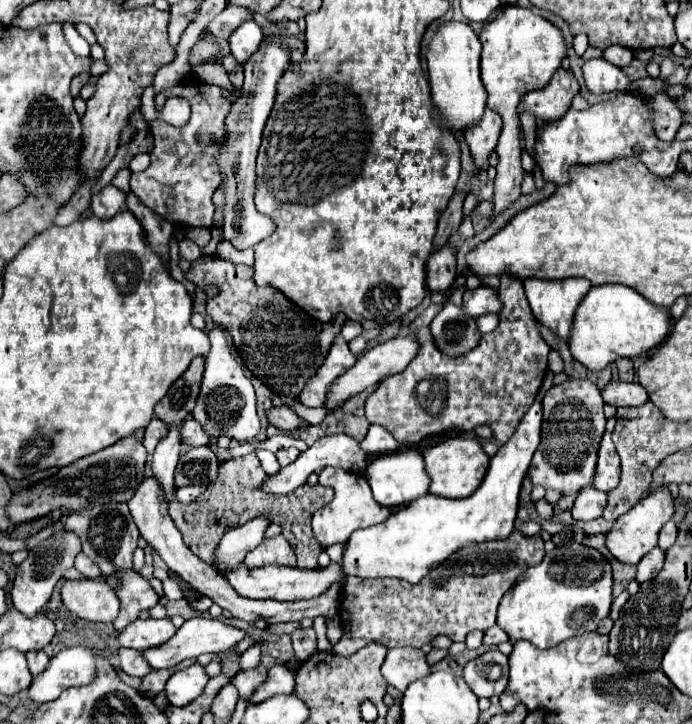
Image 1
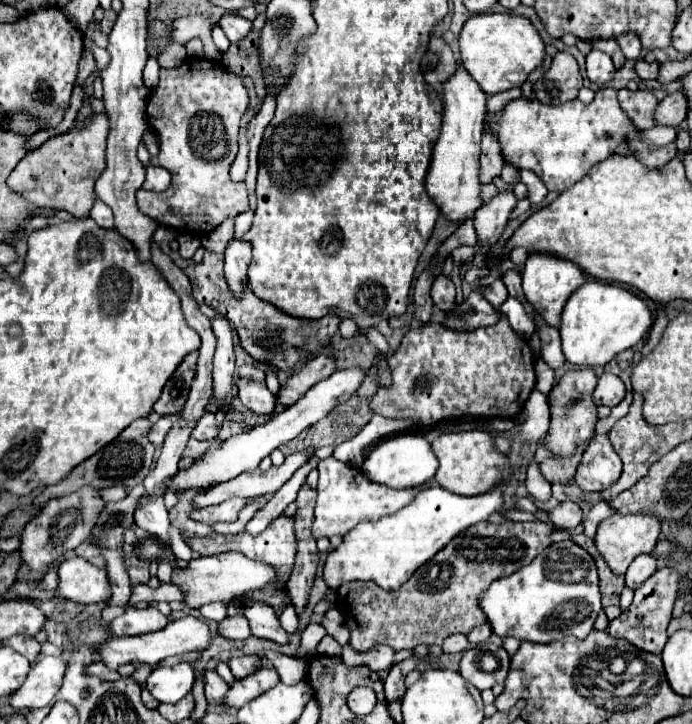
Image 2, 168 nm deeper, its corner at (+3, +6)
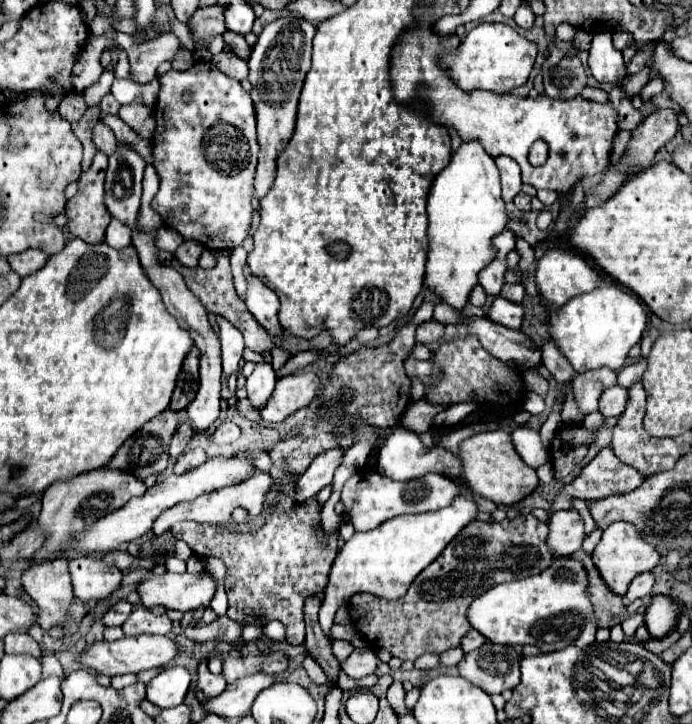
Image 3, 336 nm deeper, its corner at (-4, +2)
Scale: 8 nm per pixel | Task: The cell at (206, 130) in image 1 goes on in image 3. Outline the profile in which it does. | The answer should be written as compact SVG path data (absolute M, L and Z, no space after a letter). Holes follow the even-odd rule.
M196 61L188 71L176 71L170 69L160 79L160 97L154 107L154 119L156 119L156 133L154 133L154 167L160 177L160 191L152 199L152 209L162 217L162 223L170 229L176 229L184 239L196 239L208 249L232 249L240 245L246 235L250 233L250 221L252 221L252 199L254 199L254 177L256 177L256 165L258 165L258 139L256 139L256 117L254 117L254 105L250 99L250 93L246 93L240 85L240 81L226 77L218 67L214 67L208 61Z

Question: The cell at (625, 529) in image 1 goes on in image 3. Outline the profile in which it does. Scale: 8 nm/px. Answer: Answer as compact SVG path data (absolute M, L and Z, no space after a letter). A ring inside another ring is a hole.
M612 523L604 529L600 543L596 545L592 559L604 579L604 583L618 595L624 595L630 581L644 571L652 571L660 563L660 553L628 523Z

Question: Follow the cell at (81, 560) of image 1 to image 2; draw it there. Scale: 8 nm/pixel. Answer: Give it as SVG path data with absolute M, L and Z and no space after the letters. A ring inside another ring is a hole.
M83 541L75 553L83 559L87 559L89 563L93 563L95 567L105 567L105 557L101 557L101 553L97 553L97 547L91 543L91 541Z

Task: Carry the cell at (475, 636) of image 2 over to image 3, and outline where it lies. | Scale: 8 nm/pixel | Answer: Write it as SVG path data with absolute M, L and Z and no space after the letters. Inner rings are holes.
M470 629L470 631L466 633L466 637L464 637L464 641L460 643L460 647L462 647L466 653L470 653L470 651L474 651L474 649L480 649L484 643L486 643L486 637L484 637L482 633L478 633L476 629Z

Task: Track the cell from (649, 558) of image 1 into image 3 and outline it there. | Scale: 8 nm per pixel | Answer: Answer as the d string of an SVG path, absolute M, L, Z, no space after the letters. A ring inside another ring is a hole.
M650 571L636 575L636 577L632 579L626 595L624 595L626 603L632 603L632 601L636 601L636 599L646 597L646 595L652 591L652 585L654 585L654 575L652 575Z

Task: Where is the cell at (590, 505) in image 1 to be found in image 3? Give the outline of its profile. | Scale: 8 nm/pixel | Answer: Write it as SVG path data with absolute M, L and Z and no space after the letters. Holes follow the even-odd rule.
M576 509L554 511L550 515L548 525L550 525L548 547L554 551L554 557L572 555L582 547L586 533L584 533L584 521Z

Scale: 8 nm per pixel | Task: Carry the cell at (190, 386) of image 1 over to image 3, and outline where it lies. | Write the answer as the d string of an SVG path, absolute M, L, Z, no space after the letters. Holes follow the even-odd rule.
M192 347L188 357L184 359L182 371L176 381L176 389L174 389L174 395L170 401L172 411L184 411L196 397L196 393L198 393L198 363L200 363L200 351L196 347Z

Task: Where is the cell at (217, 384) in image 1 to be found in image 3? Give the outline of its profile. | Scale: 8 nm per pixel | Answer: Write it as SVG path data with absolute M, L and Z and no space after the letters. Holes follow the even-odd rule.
M218 317L220 325L220 341L222 341L222 371L226 377L236 375L240 371L244 339L242 333L224 317Z

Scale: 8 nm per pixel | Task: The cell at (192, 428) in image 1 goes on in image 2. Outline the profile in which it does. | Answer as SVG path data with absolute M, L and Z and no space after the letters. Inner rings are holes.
M205 413L199 419L197 427L193 429L193 437L197 441L211 441L211 439L215 439L219 435L219 429L221 429L221 423L217 423L215 415L213 413Z

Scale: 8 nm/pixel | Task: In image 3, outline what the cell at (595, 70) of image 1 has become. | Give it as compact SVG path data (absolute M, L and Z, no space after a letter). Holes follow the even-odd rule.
M596 33L590 47L588 67L596 81L618 85L626 77L622 53L612 45L612 33Z

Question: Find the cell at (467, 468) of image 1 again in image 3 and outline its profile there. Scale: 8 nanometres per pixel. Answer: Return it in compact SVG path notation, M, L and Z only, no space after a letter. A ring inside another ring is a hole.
M486 431L462 441L458 447L458 459L462 467L460 477L466 483L466 487L474 495L490 499L496 505L518 503L520 499L530 495L538 485L536 471L520 459L510 435L504 431Z

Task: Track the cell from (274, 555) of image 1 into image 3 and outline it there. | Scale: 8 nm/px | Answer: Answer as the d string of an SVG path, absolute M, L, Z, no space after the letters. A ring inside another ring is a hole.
M284 479L280 483L276 483L276 489L272 489L272 493L282 491L282 497L276 499L274 495L266 501L264 513L268 513L268 521L266 525L256 531L256 533L230 533L230 531L222 531L210 525L200 525L200 523L192 523L192 521L184 521L180 525L172 527L172 533L176 539L182 539L188 543L188 547L194 551L194 555L198 557L220 557L226 563L228 573L232 573L232 581L228 581L228 617L240 623L254 623L260 619L262 623L268 619L278 619L286 625L286 637L290 645L300 645L304 641L304 619L302 619L302 605L304 605L304 597L308 597L308 593L322 593L326 583L328 583L328 573L330 573L330 565L336 557L338 551L338 535L330 535L328 537L328 545L320 545L320 541L316 541L316 533L312 533L312 525L316 525L316 521L320 519L320 505L316 503L316 499L304 501L304 505L292 505L292 489L294 489L294 479ZM276 501L276 507L270 511L268 507Z

